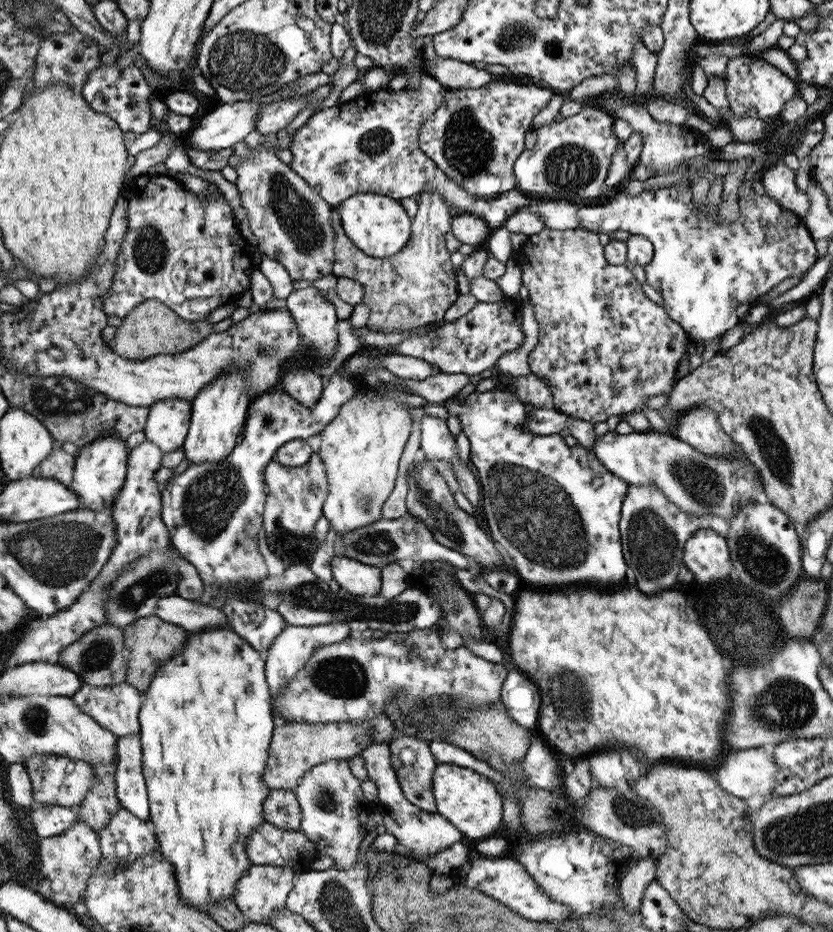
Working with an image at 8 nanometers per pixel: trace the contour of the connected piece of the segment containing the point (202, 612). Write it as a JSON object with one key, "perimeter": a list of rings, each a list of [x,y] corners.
{"perimeter":[[[178,594],[164,597],[156,603],[154,614],[170,624],[196,633],[212,627],[228,627],[228,618],[221,609],[204,606],[196,600],[182,598]]]}

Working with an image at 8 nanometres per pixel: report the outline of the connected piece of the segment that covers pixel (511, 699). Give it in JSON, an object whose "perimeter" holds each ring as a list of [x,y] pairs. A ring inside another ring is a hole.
{"perimeter":[[[516,670],[510,672],[502,685],[501,702],[516,723],[535,730],[542,698],[540,688],[532,680]]]}

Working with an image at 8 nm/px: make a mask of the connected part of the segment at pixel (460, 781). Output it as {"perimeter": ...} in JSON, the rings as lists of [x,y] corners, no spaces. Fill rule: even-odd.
{"perimeter":[[[439,763],[433,774],[432,790],[437,814],[448,819],[467,840],[492,837],[500,828],[503,812],[502,794],[492,781],[472,768]]]}

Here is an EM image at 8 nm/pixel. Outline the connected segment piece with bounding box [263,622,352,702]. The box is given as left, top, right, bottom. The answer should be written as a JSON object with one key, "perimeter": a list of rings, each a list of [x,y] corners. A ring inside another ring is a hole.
{"perimeter":[[[342,622],[318,625],[291,625],[287,623],[285,630],[278,634],[270,648],[263,653],[266,667],[266,682],[268,687],[270,687],[273,702],[286,689],[286,683],[290,682],[290,679],[294,679],[294,675],[298,674],[298,671],[306,666],[306,663],[309,662],[310,657],[314,654],[314,649],[342,642],[351,635],[350,628],[346,624],[342,624]]]}

